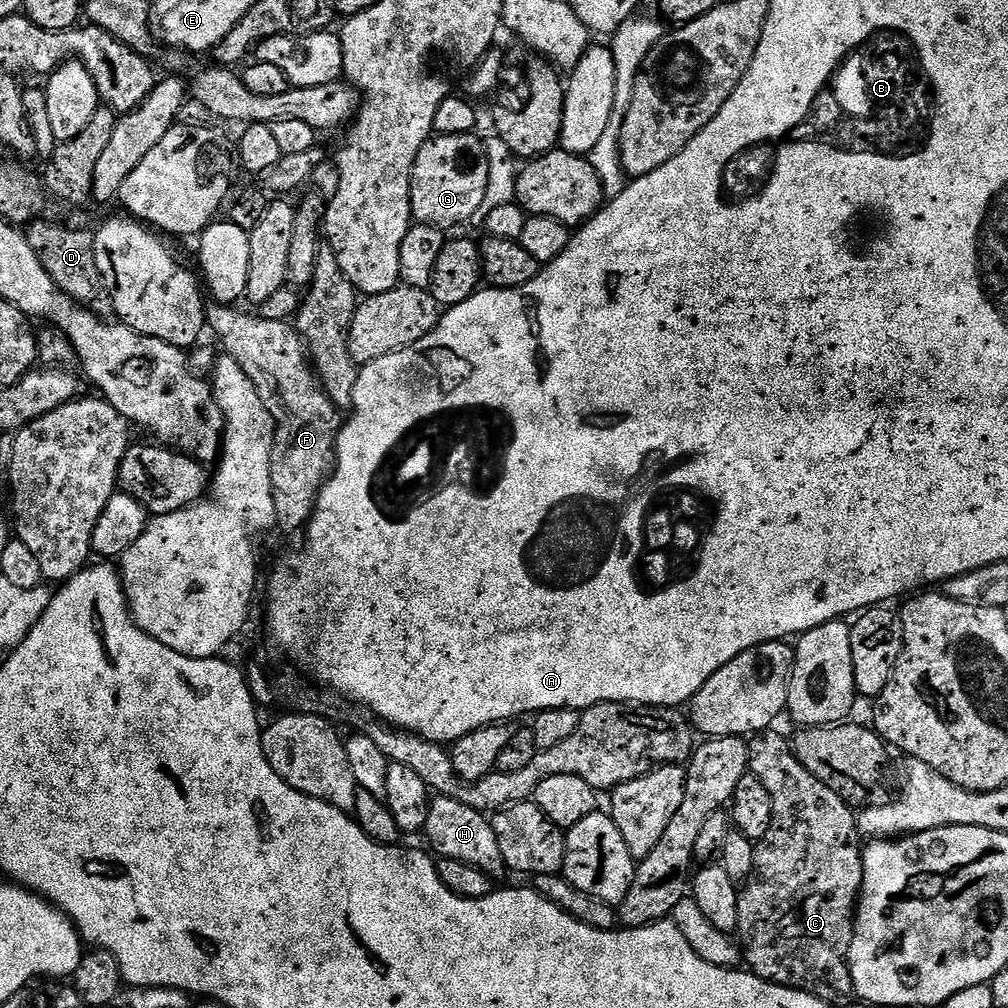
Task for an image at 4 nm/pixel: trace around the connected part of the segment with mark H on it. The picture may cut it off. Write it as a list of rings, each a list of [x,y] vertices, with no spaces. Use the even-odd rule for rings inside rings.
[[[437,795],[429,803],[423,835],[428,836],[432,843],[431,851],[437,857],[466,862],[470,866],[481,868],[487,876],[493,878],[505,875],[502,850],[498,846],[498,834],[494,834],[491,819],[485,813],[466,806],[455,796]]]

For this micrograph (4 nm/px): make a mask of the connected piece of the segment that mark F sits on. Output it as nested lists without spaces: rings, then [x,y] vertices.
[[[215,302],[209,303],[206,308],[206,324],[216,335],[221,344],[223,355],[234,358],[242,370],[246,370],[246,378],[254,382],[258,390],[258,398],[266,406],[266,410],[276,422],[276,438],[278,454],[272,458],[272,493],[276,507],[276,523],[279,531],[296,532],[305,527],[316,511],[316,500],[320,497],[320,490],[331,477],[336,463],[336,437],[342,427],[338,409],[330,397],[320,386],[308,349],[299,332],[291,323],[283,320],[268,320],[265,316],[253,314],[247,316],[244,312],[235,312],[232,306],[225,306]]]

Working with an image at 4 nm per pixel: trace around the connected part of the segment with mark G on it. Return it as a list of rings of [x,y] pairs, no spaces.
[[[479,135],[438,136],[425,142],[412,167],[412,214],[416,224],[429,224],[432,228],[449,230],[455,224],[464,224],[476,211],[484,207],[490,166],[487,162],[485,141]]]

